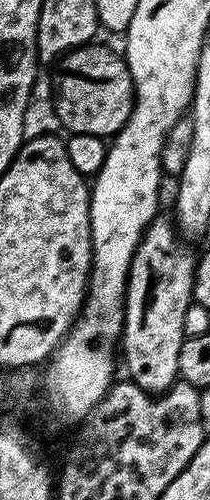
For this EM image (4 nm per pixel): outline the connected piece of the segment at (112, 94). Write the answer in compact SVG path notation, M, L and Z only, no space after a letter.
M93 42L73 51L67 52L57 63L56 80L54 86L56 94L56 116L59 122L71 135L90 134L101 138L110 138L120 132L122 126L129 120L135 104L135 92L133 90L133 78L129 72L128 64L116 51L112 52L99 43Z

